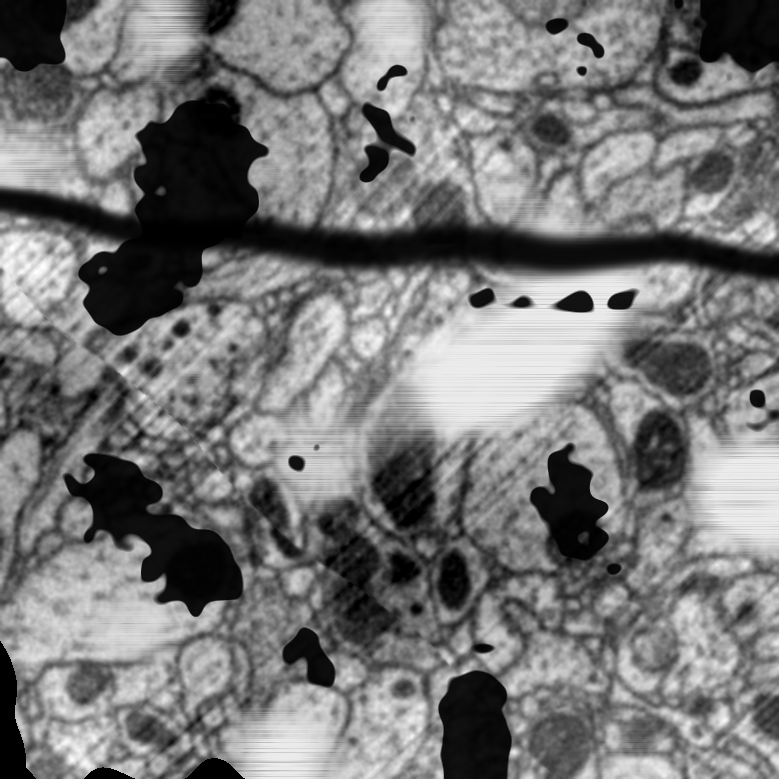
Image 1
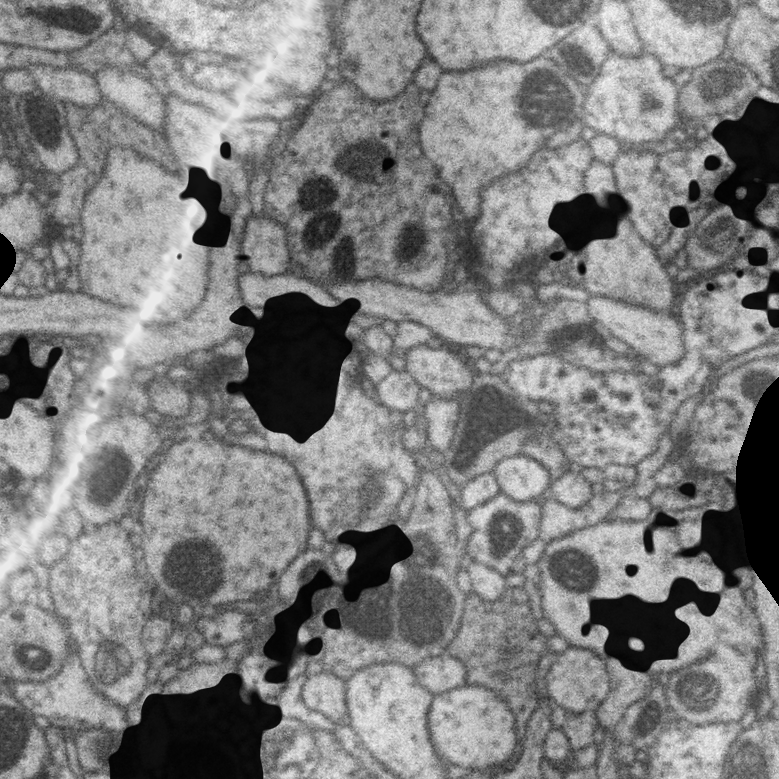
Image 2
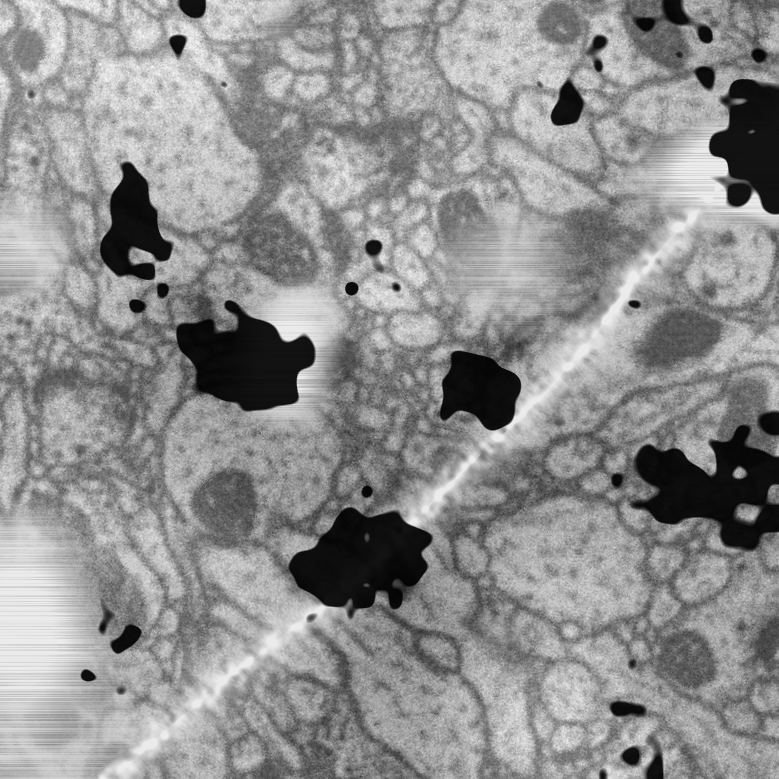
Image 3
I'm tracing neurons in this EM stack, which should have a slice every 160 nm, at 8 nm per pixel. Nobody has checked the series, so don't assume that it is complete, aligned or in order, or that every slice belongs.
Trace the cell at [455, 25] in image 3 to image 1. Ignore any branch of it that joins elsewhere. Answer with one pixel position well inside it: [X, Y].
[282, 154]

